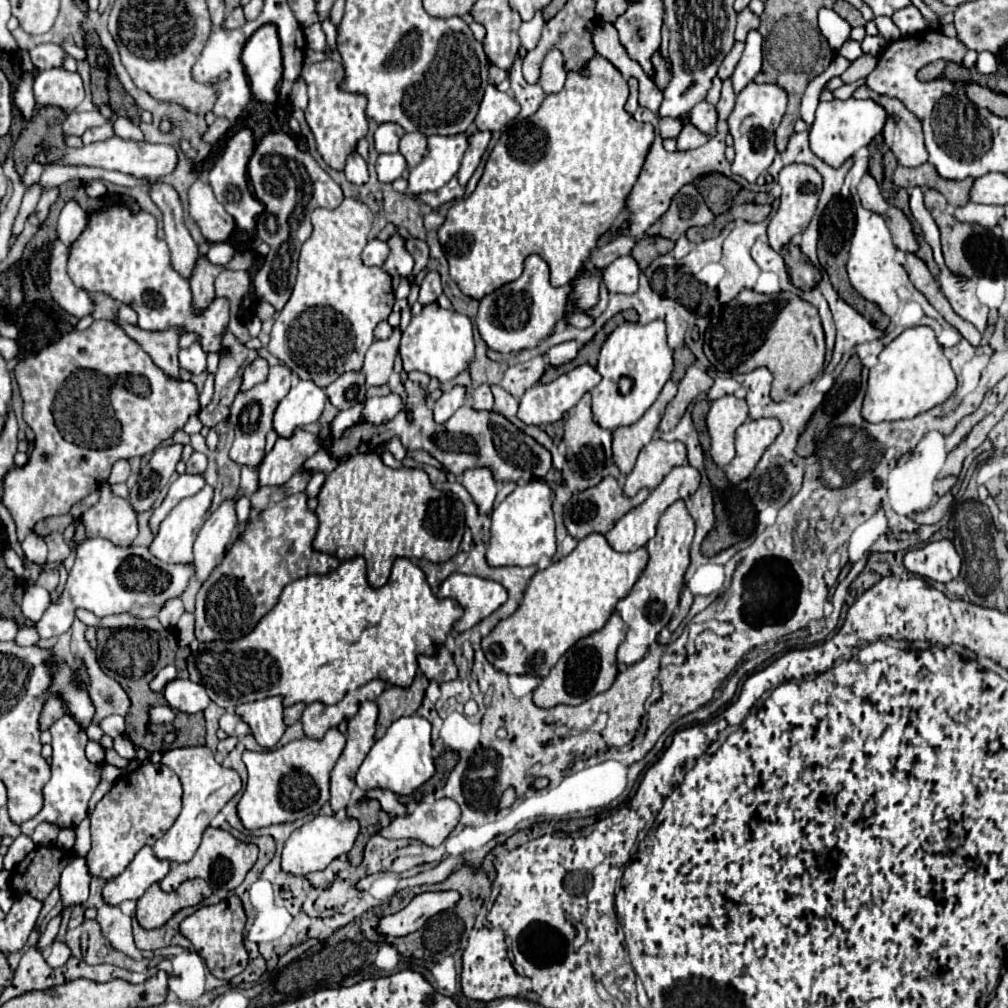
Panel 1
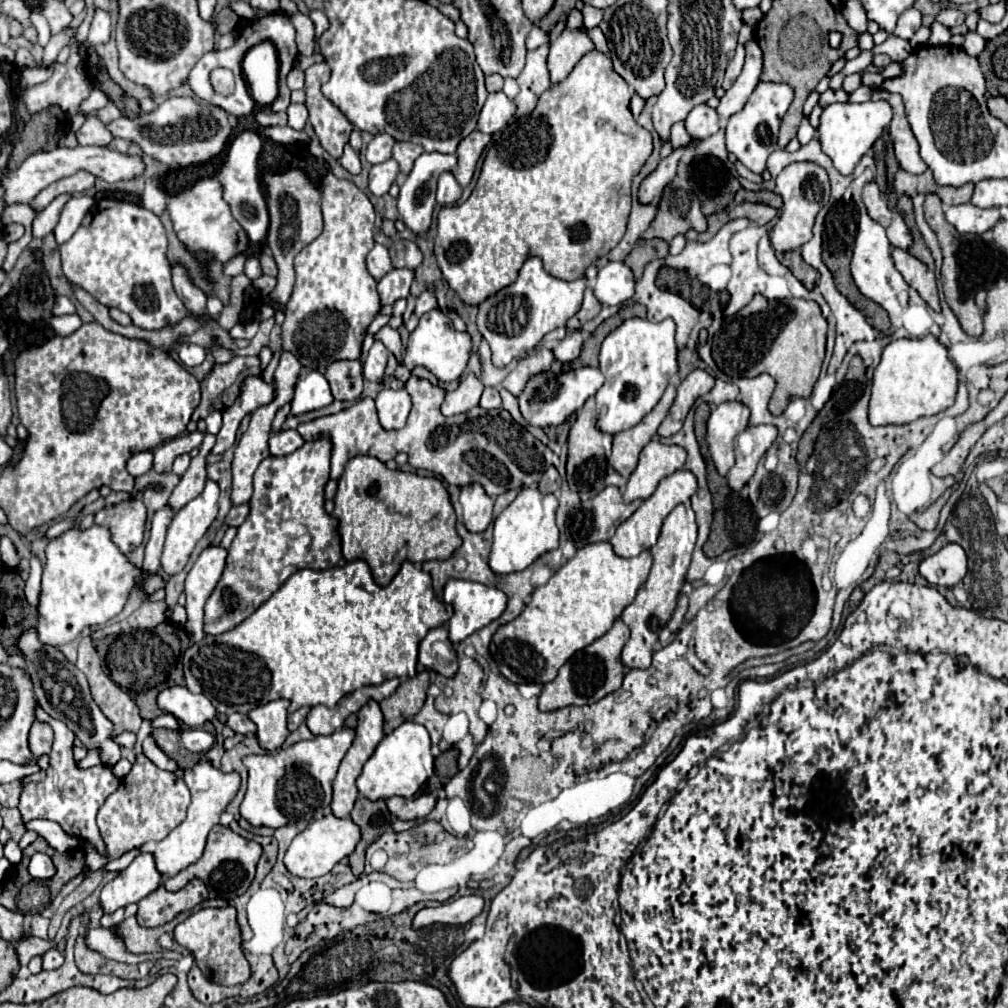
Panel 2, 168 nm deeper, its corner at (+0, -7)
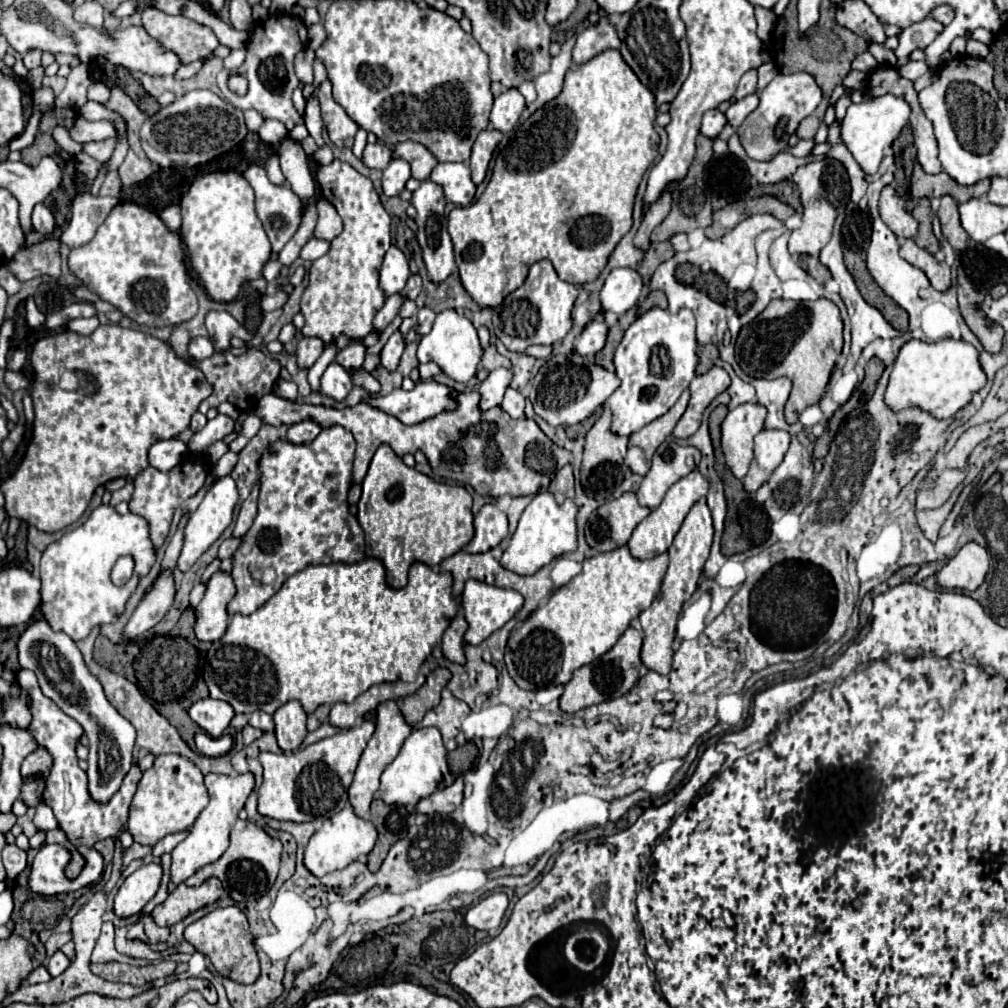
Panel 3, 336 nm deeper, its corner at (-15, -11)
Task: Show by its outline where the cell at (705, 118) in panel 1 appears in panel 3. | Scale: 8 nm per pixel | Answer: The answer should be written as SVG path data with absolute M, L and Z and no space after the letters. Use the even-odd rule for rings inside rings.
M708 110L704 116L702 116L702 128L700 132L708 138L718 138L718 134L722 132L722 128L726 126L726 116L720 112L720 110Z

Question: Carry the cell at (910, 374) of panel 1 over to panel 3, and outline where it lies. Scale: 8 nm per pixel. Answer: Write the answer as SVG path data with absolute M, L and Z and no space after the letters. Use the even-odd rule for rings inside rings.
M910 340L900 348L886 388L886 404L890 410L922 408L938 420L952 418L960 408L970 404L974 392L986 384L986 374L978 364L978 350L964 340L922 342Z

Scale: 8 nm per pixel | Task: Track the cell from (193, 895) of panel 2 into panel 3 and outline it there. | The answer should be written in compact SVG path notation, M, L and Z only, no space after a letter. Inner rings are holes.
M208 878L202 886L190 888L186 884L176 886L168 898L152 910L152 918L158 926L172 926L184 920L188 914L214 904L222 896L222 884L218 878Z

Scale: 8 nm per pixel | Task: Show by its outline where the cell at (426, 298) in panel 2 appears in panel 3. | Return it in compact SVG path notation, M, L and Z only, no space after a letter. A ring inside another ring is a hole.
M420 308L416 316L416 330L418 334L428 334L432 330L432 322L436 318L436 312L432 308Z

